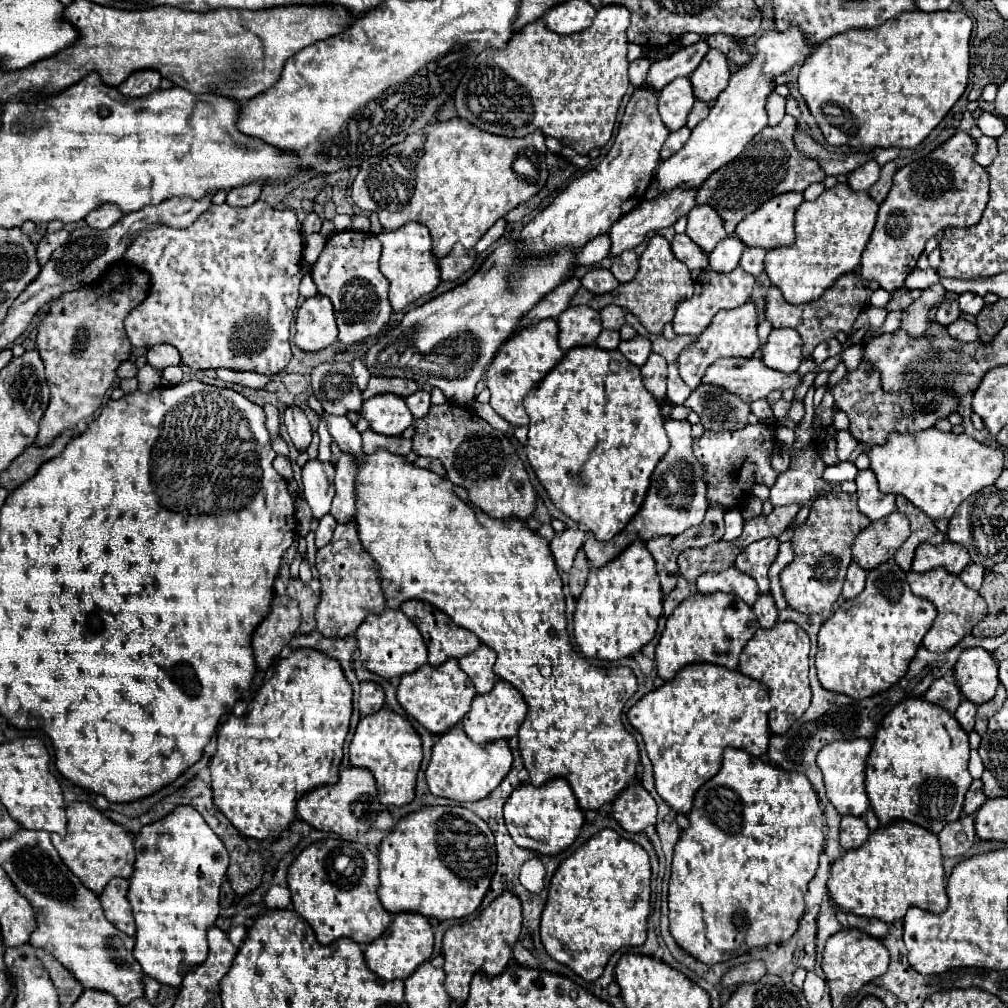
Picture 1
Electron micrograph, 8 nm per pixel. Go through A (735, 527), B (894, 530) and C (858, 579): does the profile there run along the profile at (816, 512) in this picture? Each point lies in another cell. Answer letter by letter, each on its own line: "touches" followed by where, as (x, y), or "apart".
A: apart
B: touches (854, 540)
C: touches (843, 579)

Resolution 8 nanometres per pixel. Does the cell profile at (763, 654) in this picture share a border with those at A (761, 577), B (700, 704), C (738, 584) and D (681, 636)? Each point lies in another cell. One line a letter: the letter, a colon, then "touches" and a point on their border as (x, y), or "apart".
A: apart
B: touches (767, 695)
C: apart
D: touches (744, 646)

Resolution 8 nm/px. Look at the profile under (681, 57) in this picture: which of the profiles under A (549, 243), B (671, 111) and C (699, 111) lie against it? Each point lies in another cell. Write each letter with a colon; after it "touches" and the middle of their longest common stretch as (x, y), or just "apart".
A: touches (650, 87)
B: touches (673, 80)
C: apart

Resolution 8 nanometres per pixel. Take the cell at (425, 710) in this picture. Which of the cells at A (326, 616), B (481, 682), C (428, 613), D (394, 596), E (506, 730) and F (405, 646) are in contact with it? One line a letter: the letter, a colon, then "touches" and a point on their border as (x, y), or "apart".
A: apart
B: touches (467, 676)
C: touches (442, 662)
D: apart
E: touches (470, 707)
F: touches (414, 670)

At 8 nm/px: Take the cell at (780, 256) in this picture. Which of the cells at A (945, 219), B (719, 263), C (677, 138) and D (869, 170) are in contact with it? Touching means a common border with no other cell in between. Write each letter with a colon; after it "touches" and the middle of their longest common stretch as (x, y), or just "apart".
A: touches (870, 236)
B: apart
C: apart
D: touches (854, 190)

